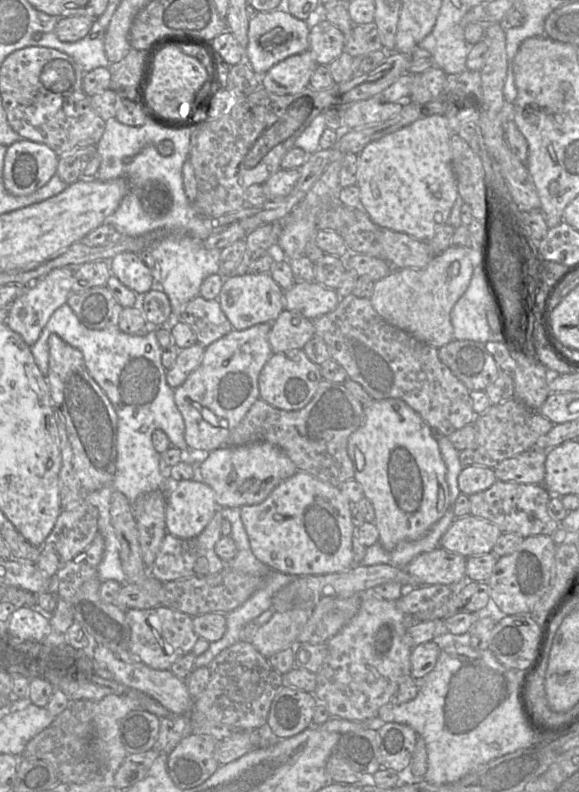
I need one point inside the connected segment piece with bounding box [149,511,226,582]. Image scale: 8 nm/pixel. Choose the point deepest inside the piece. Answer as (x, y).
(178, 558)

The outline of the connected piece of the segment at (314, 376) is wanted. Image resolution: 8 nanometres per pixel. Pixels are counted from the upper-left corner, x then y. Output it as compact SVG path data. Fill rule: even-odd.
M303 349L272 353L258 377L259 396L275 408L299 410L312 399L322 379L320 366L309 360Z

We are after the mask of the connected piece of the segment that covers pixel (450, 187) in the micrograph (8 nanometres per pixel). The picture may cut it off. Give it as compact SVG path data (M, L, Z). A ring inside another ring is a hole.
M444 115L422 117L366 145L358 155L360 208L383 229L427 242L447 224L458 198L450 137Z

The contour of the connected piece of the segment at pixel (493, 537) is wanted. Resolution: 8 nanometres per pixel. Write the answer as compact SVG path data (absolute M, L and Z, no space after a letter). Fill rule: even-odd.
M469 514L453 521L440 547L468 558L491 552L501 534L494 523Z

